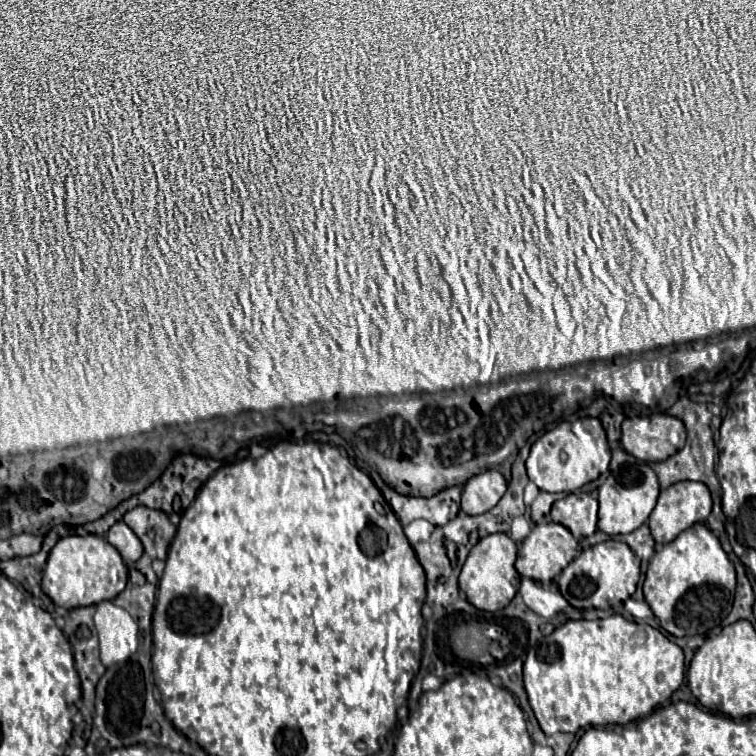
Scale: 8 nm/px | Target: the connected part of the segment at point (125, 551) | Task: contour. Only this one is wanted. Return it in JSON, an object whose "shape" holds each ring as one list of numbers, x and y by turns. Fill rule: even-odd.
{"shape":[[115,522,109,532,107,532,107,540,117,548,117,552,123,556,123,560,127,564,133,564,141,558,143,554,143,546,141,546,141,540,135,536,135,532,123,522]]}

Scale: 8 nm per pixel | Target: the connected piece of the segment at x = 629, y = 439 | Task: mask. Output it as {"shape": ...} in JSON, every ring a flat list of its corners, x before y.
{"shape":[[669,414,627,417,621,430,623,448,643,462,661,462,685,444,685,426]]}

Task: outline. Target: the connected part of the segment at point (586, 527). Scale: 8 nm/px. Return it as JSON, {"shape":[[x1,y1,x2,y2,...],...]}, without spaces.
{"shape":[[573,492,553,504,551,518,569,528,569,532,579,540,597,530,598,509,599,504,593,494]]}

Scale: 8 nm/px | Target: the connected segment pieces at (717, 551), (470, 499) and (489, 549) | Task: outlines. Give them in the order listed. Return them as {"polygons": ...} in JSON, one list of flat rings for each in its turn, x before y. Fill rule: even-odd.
{"polygons":[[[695,524,689,530,683,530,675,540,671,540,659,552,655,552,643,582,645,602,657,616,661,628,665,628,673,636,709,636,719,632,717,628,731,610,733,592,735,592,735,566,721,548,719,538,705,524]],[[487,470,483,474,473,476,463,486,461,494,461,510,469,516,483,514,491,510,507,490,507,482,497,470]],[[489,534,471,548,459,574,459,588,465,592,467,600,477,610,495,612,505,608,513,600,513,596,519,590,521,578,515,570,515,558,517,558,517,544,507,534]]]}

